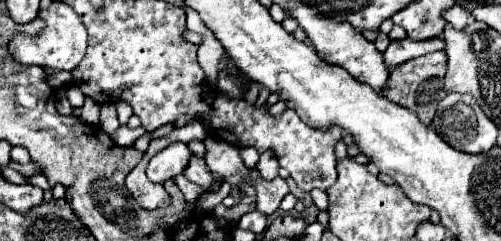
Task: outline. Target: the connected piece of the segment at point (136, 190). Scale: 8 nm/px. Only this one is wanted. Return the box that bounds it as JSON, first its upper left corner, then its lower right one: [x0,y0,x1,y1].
[126,159,170,209]

